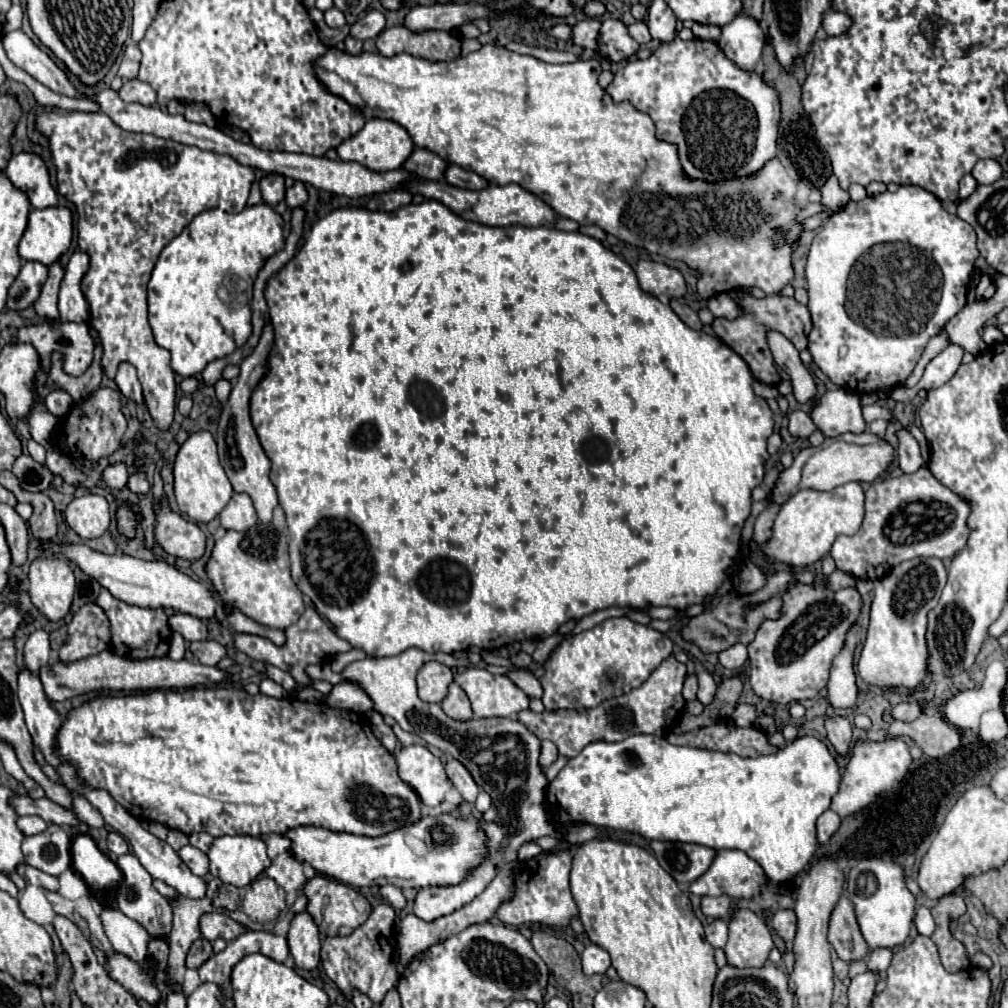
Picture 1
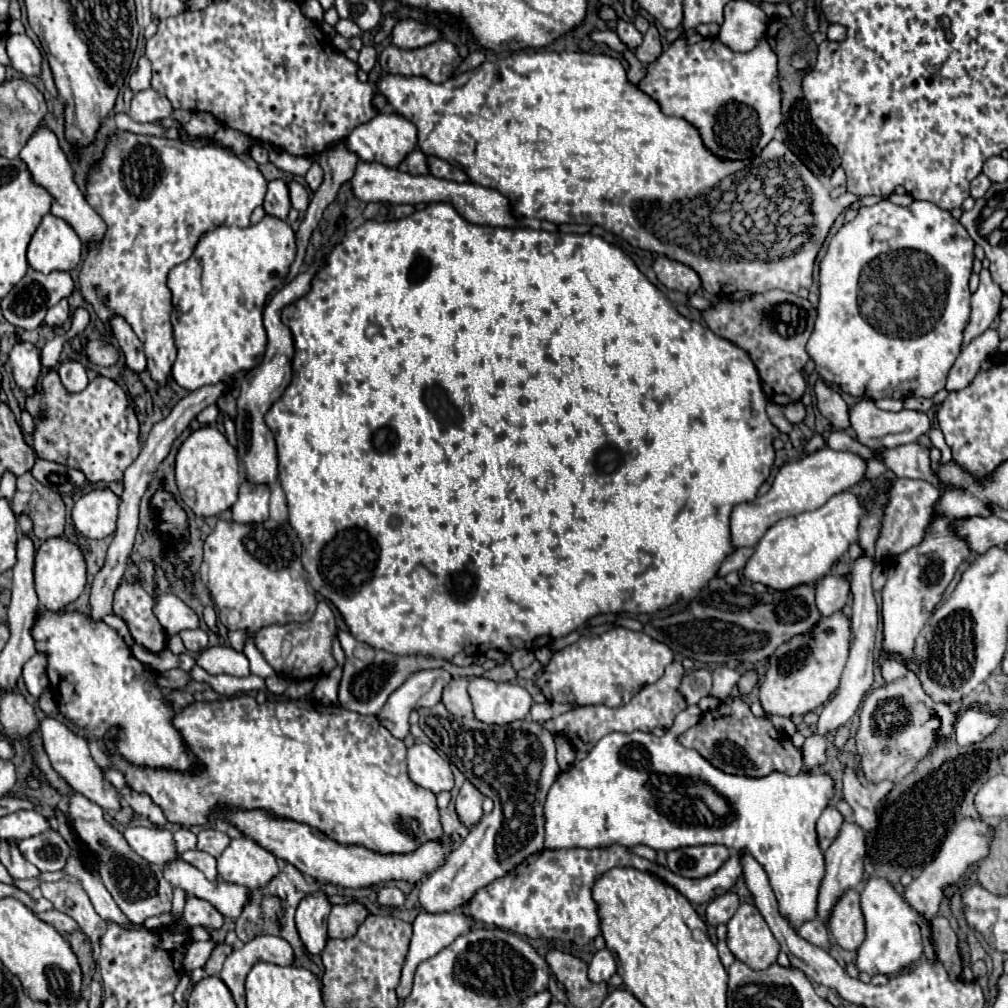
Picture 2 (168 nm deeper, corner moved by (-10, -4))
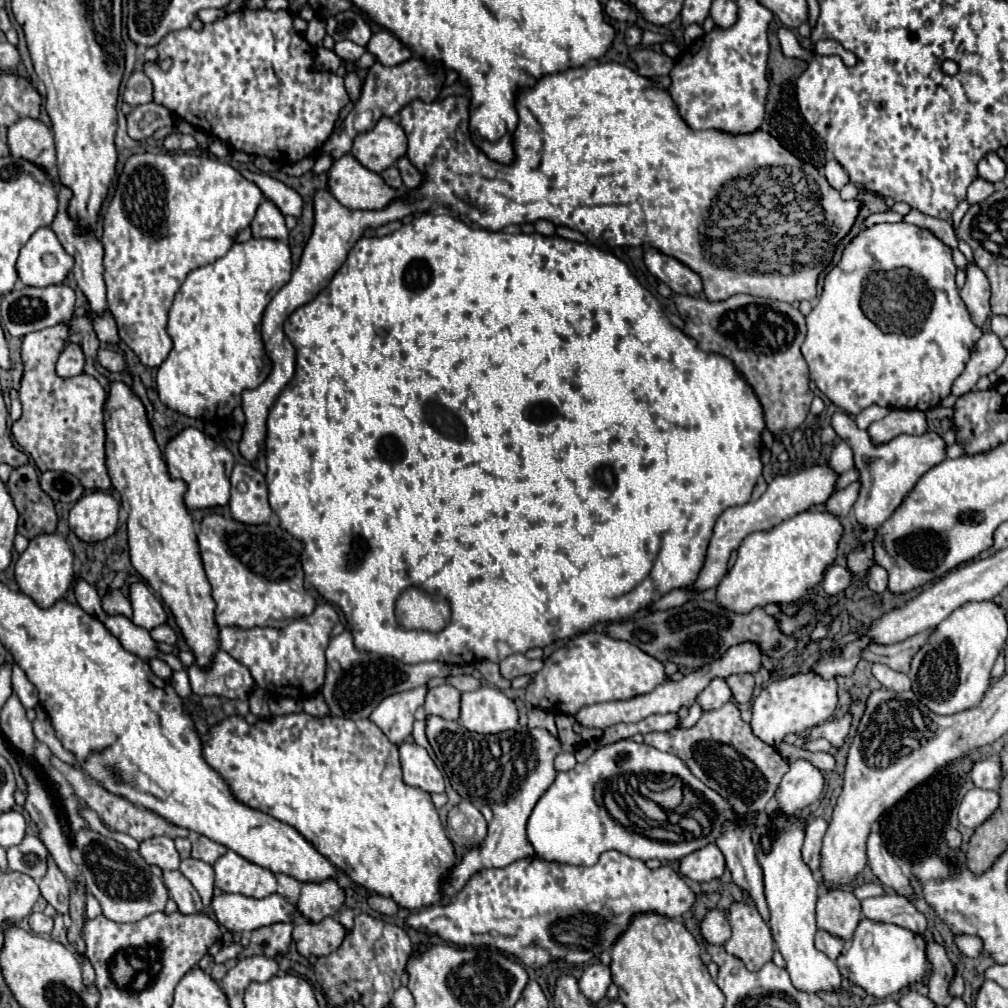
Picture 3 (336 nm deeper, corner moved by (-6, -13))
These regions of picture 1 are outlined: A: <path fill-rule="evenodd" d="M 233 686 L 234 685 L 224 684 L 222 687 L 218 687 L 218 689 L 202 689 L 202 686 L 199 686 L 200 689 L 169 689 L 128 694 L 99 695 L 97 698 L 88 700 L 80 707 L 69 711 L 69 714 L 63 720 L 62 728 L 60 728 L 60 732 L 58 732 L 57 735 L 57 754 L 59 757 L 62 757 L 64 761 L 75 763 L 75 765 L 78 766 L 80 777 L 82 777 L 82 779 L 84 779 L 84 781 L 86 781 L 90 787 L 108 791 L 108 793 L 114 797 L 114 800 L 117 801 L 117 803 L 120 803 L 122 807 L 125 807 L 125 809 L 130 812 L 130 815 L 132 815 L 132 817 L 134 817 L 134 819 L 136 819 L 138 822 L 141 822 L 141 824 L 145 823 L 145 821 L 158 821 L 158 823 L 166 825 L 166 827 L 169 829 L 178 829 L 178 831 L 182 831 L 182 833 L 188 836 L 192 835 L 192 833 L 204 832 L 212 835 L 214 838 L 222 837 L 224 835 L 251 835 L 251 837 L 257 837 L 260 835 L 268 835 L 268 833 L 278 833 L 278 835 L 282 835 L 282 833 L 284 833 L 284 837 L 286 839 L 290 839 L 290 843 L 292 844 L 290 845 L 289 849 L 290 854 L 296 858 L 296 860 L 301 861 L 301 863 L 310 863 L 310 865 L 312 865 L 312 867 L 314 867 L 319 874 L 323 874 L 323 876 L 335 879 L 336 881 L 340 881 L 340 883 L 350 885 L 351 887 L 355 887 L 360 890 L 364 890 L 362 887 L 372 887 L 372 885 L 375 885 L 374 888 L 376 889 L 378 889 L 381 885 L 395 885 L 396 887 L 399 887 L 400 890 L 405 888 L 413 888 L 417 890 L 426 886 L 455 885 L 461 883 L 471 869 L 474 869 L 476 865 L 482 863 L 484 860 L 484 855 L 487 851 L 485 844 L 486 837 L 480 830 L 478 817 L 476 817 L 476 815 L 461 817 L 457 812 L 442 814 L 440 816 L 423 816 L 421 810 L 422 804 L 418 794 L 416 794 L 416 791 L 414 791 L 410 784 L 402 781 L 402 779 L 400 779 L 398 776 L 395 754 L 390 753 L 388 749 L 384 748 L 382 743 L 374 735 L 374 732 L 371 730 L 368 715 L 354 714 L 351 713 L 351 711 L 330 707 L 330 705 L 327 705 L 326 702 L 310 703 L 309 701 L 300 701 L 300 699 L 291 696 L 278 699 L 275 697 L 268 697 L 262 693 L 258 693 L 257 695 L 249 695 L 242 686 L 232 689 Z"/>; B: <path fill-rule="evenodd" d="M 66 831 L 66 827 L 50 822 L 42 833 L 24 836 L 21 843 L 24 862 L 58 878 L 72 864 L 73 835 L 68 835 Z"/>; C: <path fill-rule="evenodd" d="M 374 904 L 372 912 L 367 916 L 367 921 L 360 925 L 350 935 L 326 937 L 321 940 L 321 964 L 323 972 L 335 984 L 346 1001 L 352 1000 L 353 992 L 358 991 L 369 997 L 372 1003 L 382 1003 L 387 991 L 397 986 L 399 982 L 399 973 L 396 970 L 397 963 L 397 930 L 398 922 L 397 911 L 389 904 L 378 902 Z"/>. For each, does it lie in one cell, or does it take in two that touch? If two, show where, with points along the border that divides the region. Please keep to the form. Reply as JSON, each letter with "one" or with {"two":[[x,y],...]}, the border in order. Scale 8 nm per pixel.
{"A":{"two":[[423,816],[408,826],[379,836],[337,832],[313,825],[294,826],[284,833]]},"B":"one","C":"one"}

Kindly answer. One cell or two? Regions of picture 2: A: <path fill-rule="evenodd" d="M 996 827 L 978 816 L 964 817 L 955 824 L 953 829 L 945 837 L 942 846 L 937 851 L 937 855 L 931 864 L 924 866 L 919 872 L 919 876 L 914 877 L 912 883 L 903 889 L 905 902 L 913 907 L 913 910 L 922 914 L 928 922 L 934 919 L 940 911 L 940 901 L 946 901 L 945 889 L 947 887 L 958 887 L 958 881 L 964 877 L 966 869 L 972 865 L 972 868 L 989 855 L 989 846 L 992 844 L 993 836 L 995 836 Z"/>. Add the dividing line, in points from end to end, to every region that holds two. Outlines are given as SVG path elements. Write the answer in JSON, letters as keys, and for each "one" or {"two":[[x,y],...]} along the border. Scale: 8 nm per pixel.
{"A":"one"}

